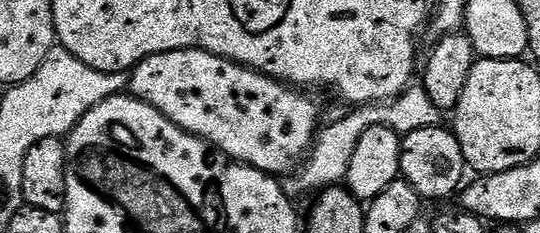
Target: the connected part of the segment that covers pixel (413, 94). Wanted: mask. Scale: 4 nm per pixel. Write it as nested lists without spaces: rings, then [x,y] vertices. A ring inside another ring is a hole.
[[[421,86],[408,87],[403,95],[396,96],[390,102],[351,110],[344,120],[337,121],[332,128],[324,127],[316,135],[301,171],[294,177],[294,179],[296,178],[295,188],[299,192],[318,194],[324,188],[342,185],[347,179],[349,162],[353,162],[353,150],[357,150],[357,142],[361,142],[361,134],[369,126],[389,126],[395,132],[406,134],[413,130],[434,128],[440,123],[439,119],[441,119],[439,108],[433,104],[429,94]]]

